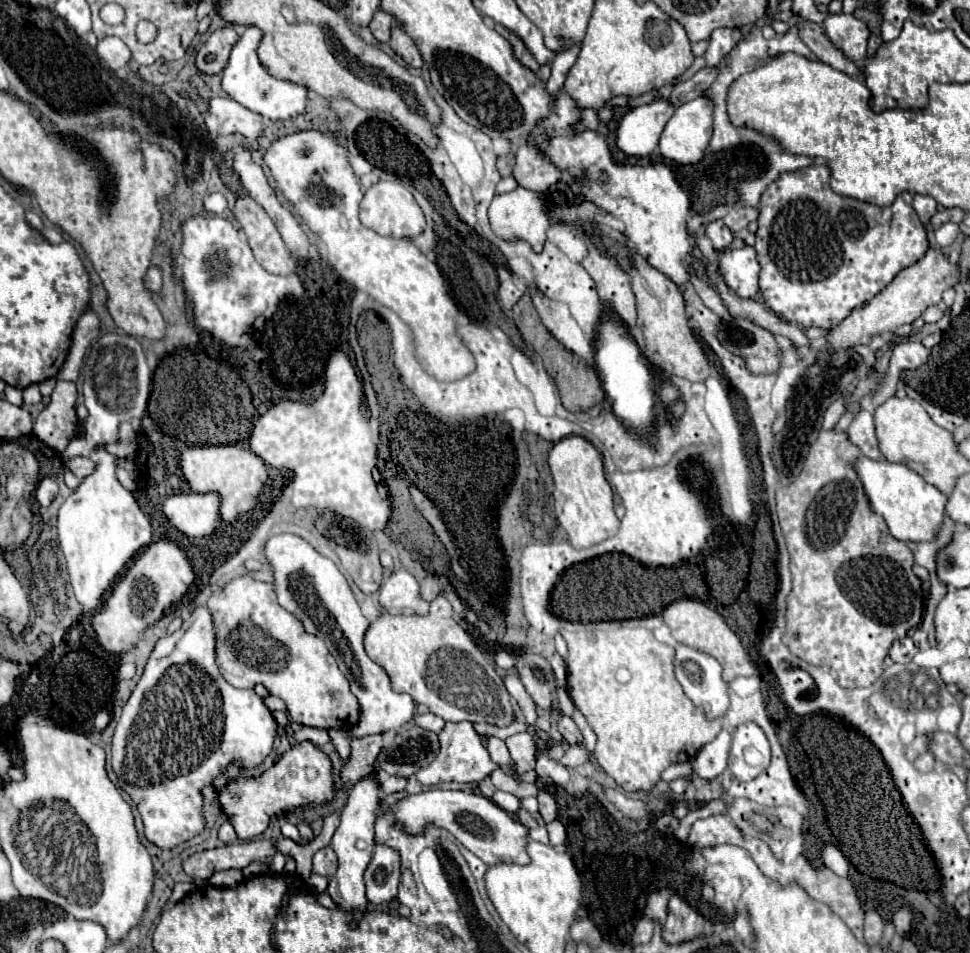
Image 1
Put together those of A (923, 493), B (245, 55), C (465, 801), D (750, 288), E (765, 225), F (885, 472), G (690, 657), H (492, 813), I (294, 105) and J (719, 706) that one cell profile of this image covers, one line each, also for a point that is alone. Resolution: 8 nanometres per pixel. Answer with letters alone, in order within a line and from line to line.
A F
B I
C H
D
E
G J

